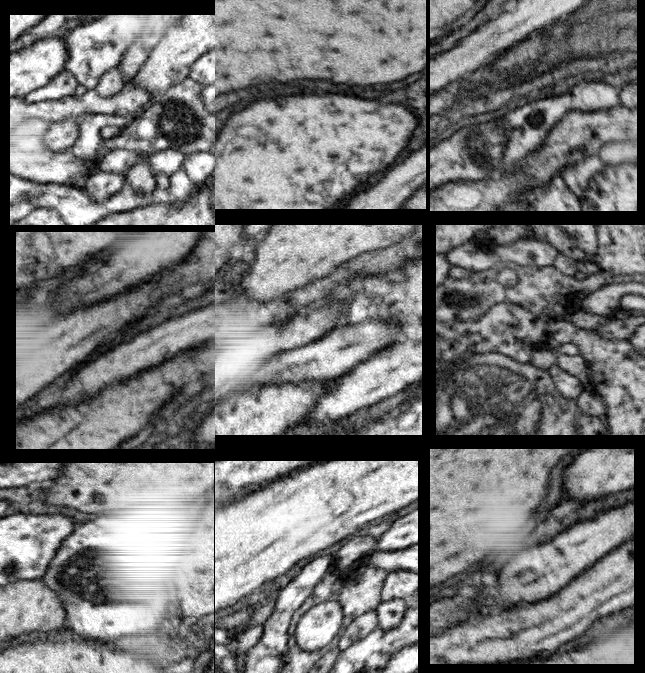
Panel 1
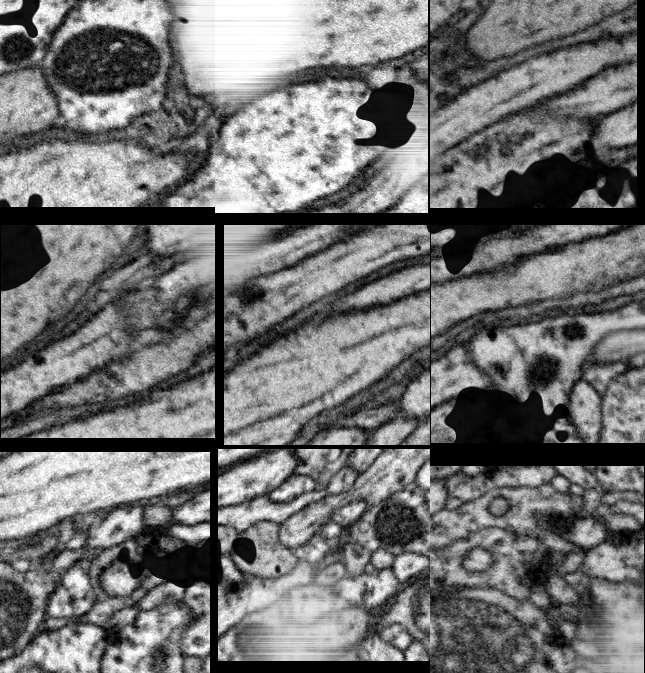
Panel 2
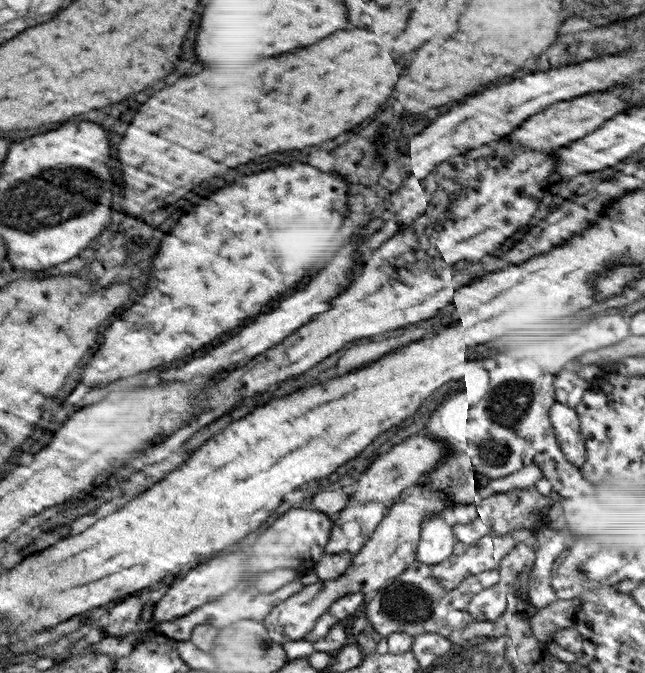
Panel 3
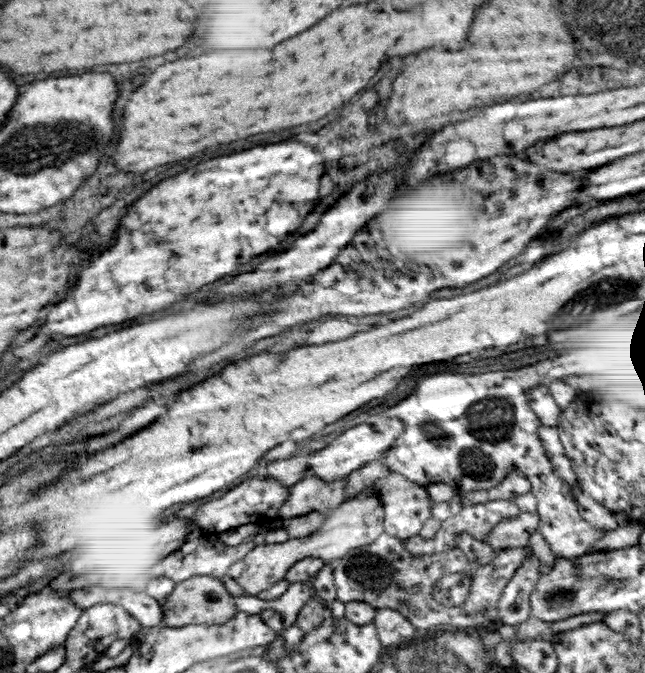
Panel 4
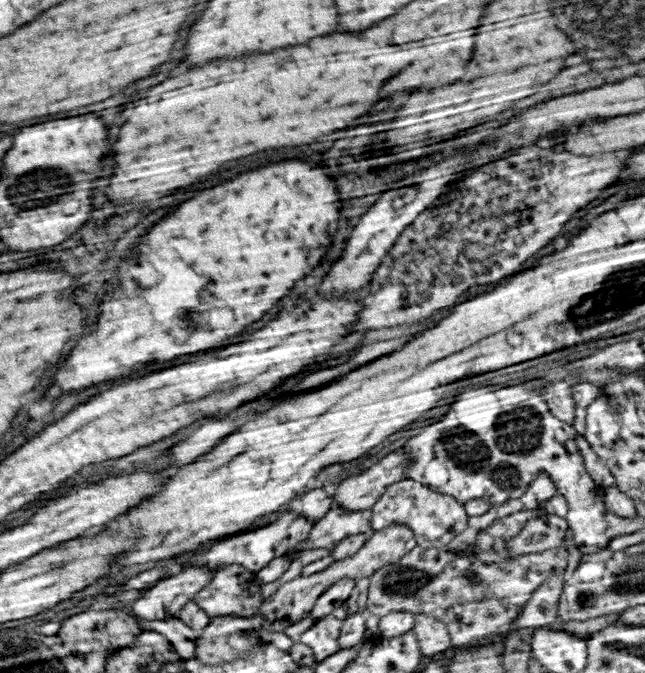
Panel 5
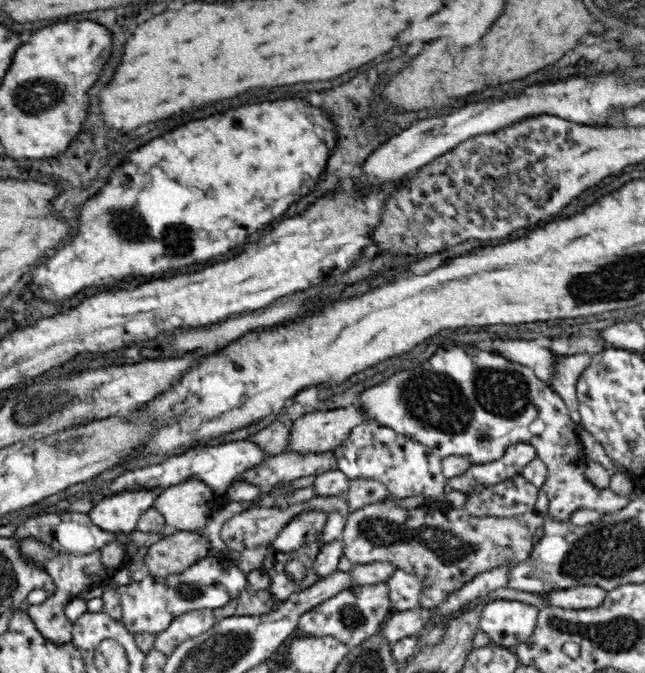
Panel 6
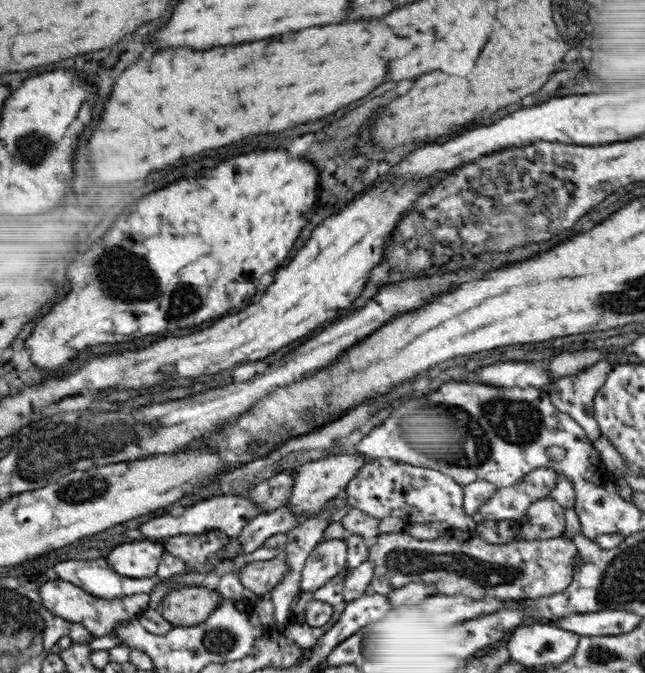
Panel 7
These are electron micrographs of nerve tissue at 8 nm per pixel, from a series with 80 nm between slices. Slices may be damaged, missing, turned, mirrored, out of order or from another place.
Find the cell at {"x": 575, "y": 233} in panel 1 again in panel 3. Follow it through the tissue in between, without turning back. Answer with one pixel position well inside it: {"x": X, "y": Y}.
{"x": 564, "y": 421}

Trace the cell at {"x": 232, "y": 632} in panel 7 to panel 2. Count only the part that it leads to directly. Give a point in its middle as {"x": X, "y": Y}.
{"x": 222, "y": 609}

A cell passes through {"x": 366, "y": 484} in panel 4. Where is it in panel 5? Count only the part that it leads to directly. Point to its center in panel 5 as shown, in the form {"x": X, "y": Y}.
{"x": 437, "y": 521}

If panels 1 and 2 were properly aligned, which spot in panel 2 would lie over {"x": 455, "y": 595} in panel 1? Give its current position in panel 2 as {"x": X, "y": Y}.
{"x": 51, "y": 349}

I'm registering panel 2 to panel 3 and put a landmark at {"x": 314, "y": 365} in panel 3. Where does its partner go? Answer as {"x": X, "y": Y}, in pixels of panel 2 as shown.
{"x": 360, "y": 278}

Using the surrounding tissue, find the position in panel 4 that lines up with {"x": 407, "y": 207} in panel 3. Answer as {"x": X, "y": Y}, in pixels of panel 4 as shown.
{"x": 391, "y": 194}

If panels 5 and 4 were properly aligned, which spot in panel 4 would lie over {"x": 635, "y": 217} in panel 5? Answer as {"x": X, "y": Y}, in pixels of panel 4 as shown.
{"x": 610, "y": 231}

